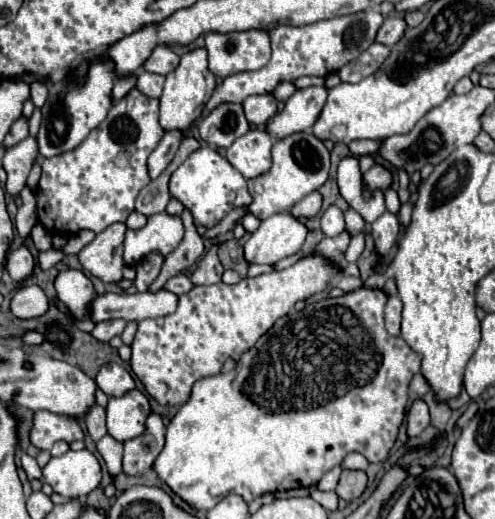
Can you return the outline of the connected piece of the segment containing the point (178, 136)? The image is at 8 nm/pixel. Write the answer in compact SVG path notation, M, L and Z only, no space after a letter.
M166 132L164 134L160 144L148 156L148 174L150 174L150 178L160 176L162 170L172 162L182 138L184 138L184 132Z

